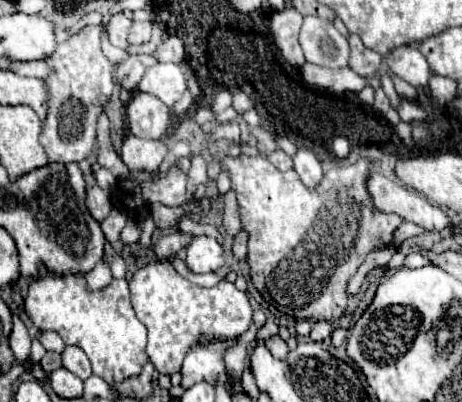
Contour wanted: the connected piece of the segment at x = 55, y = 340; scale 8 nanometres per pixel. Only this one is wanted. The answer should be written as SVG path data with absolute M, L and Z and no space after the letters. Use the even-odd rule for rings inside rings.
M41 332L39 334L39 342L47 348L47 350L53 350L53 352L63 352L63 348L65 348L65 344L63 344L63 340L61 340L61 336L57 334L57 332Z

